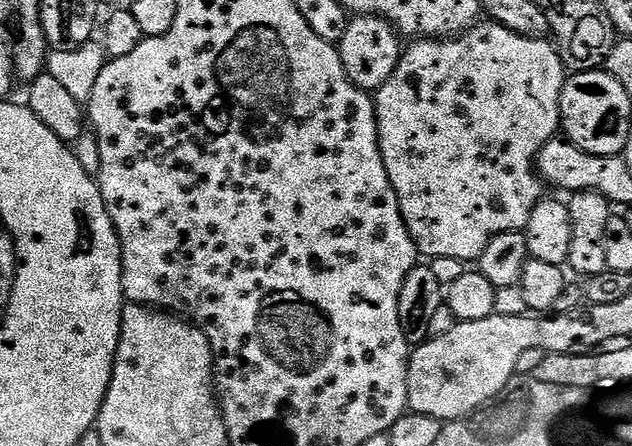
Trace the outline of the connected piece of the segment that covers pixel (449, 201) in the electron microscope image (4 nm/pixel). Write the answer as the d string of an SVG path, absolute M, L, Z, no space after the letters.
M491 21L477 22L463 35L457 35L451 39L417 38L403 48L398 65L380 90L375 92L376 128L380 138L380 152L382 161L386 165L386 173L390 185L400 202L400 212L404 218L404 224L416 242L416 250L421 256L428 255L429 260L436 258L458 258L463 261L479 260L481 253L490 245L490 241L498 233L503 231L523 231L530 221L530 213L539 205L542 192L541 180L536 174L536 154L542 149L544 143L557 138L561 130L560 98L566 78L566 68L555 46L548 39L531 39L522 37L510 29L506 29L500 23Z

